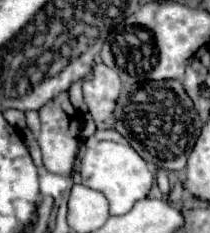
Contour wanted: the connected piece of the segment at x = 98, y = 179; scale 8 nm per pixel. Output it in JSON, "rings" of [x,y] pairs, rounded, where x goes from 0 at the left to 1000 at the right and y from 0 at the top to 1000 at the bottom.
{"rings":[[[462,605],[452,622],[414,631],[376,708],[376,742],[405,803],[462,811],[510,845],[529,923],[595,923],[633,871],[700,845],[729,794],[729,742],[710,734],[690,682],[671,682],[633,631],[548,605]]]}

